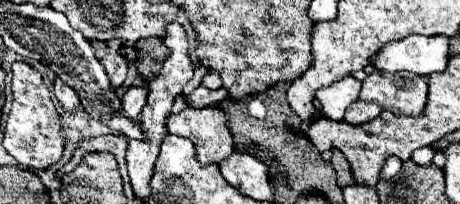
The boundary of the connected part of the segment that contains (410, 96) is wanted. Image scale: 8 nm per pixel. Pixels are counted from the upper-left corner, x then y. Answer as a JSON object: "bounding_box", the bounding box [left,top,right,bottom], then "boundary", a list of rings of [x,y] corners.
{"bounding_box":[361,72,427,114],"boundary":[[[373,72],[363,80],[361,100],[373,100],[395,114],[421,114],[427,102],[427,82],[409,72]]]}

